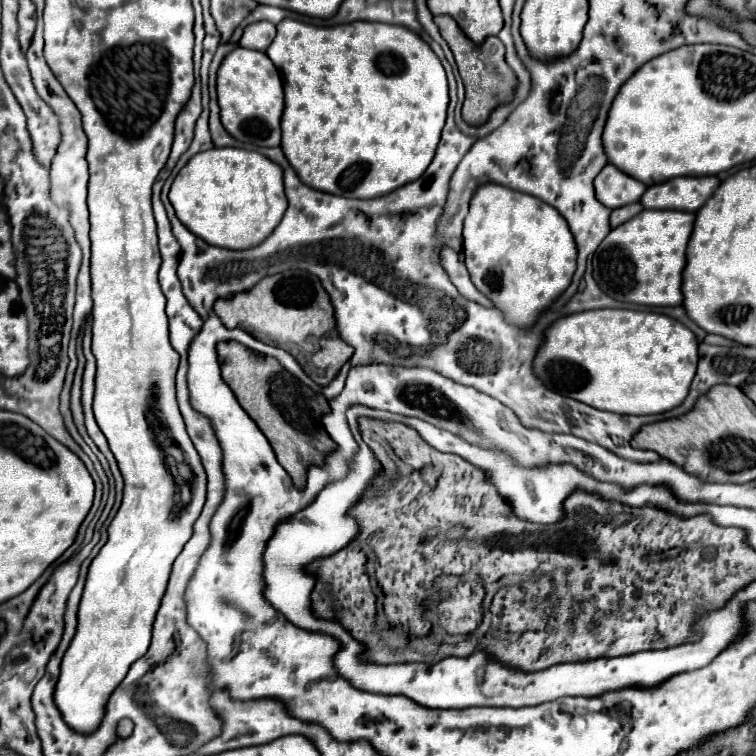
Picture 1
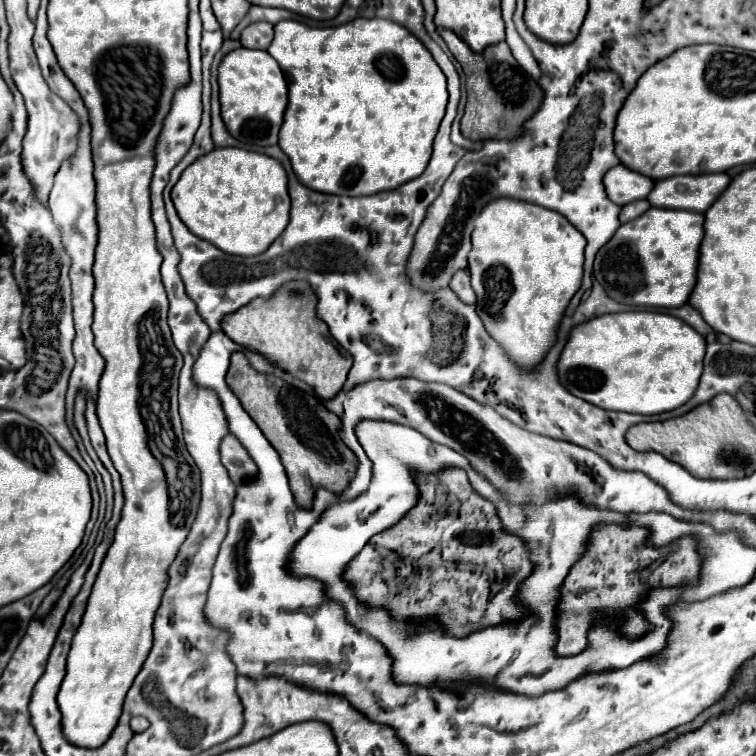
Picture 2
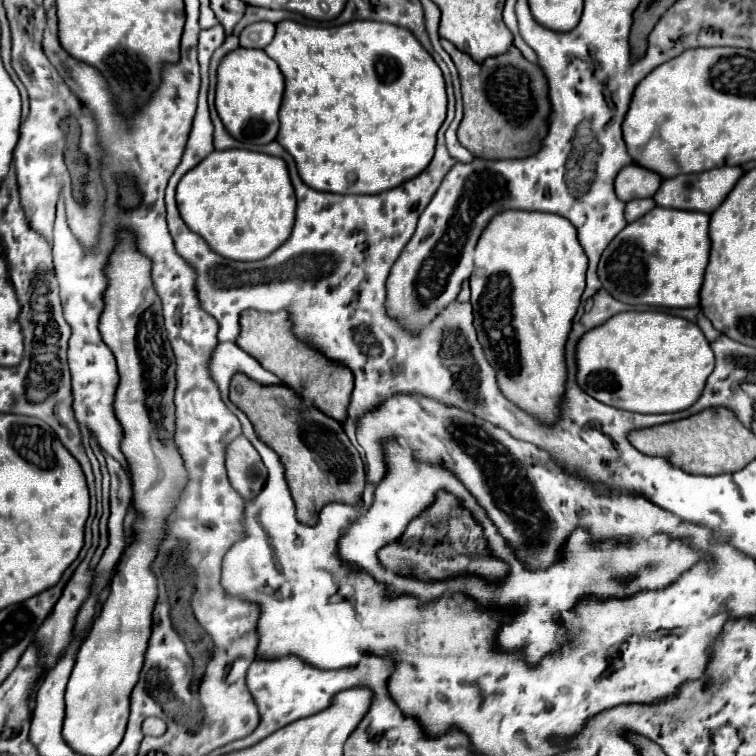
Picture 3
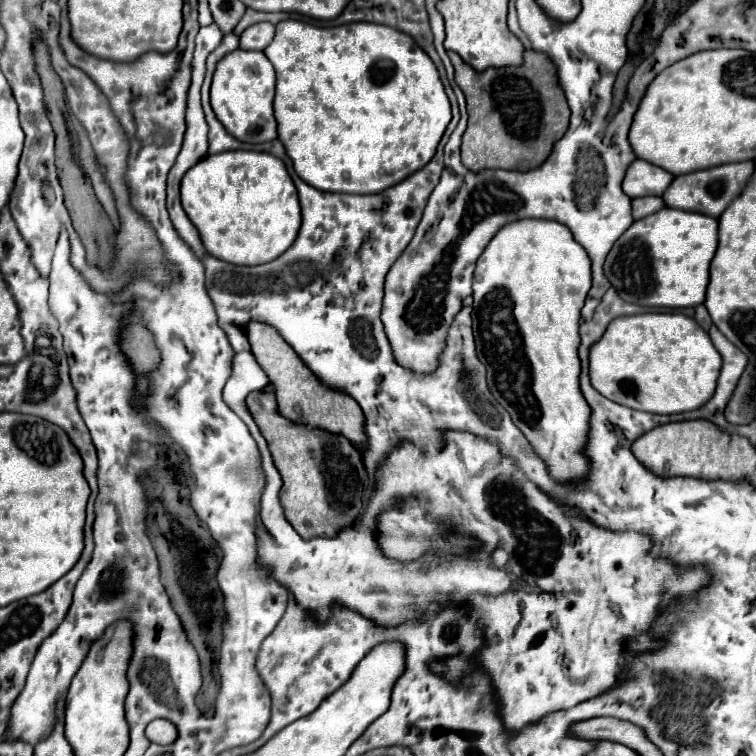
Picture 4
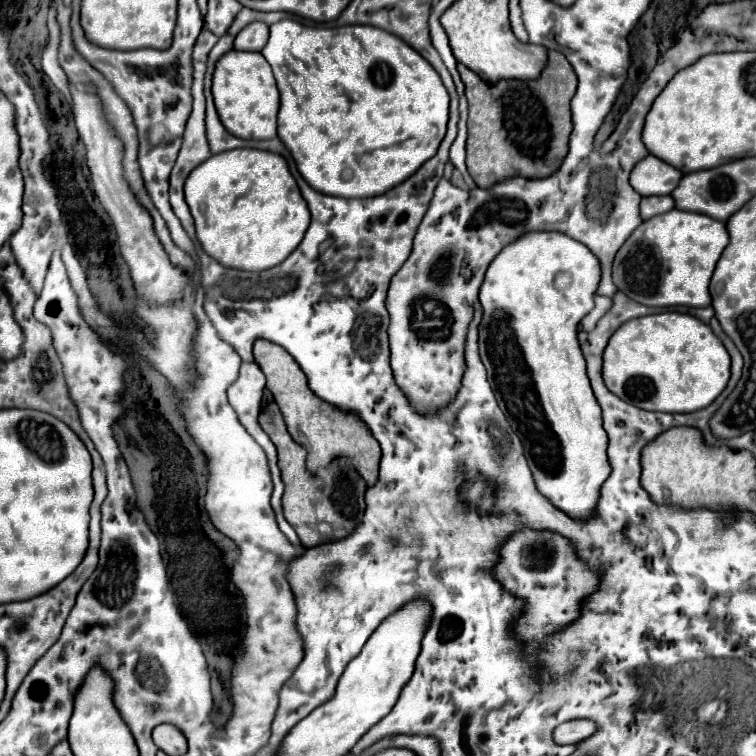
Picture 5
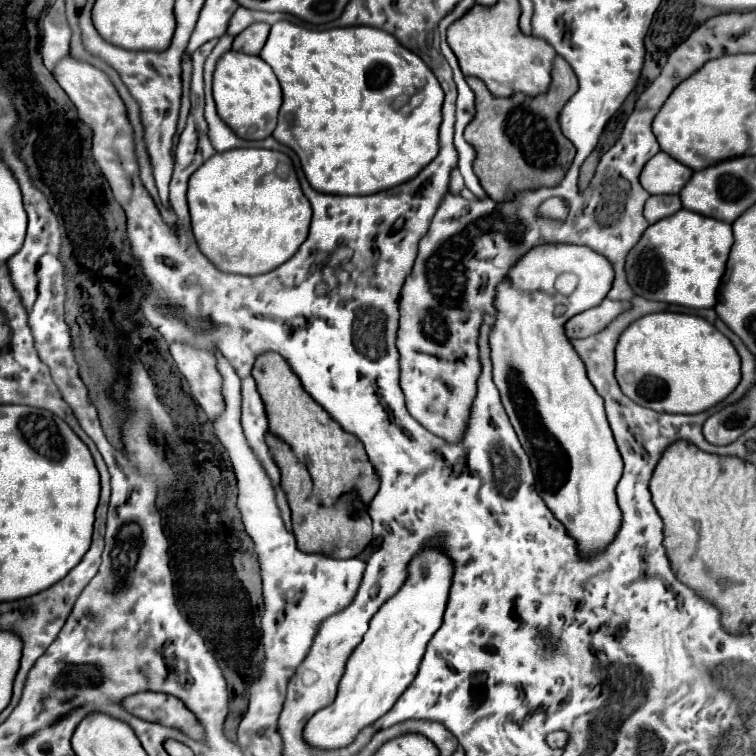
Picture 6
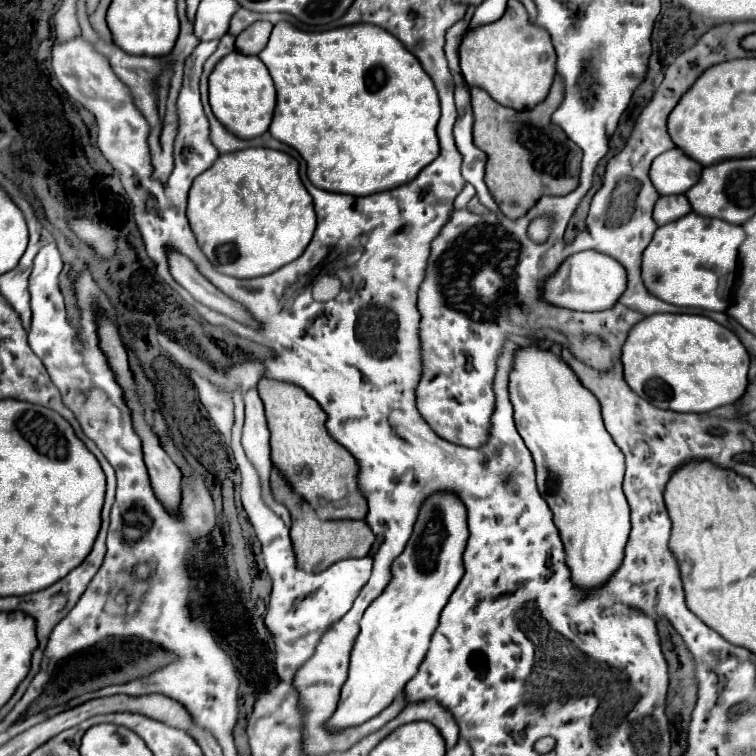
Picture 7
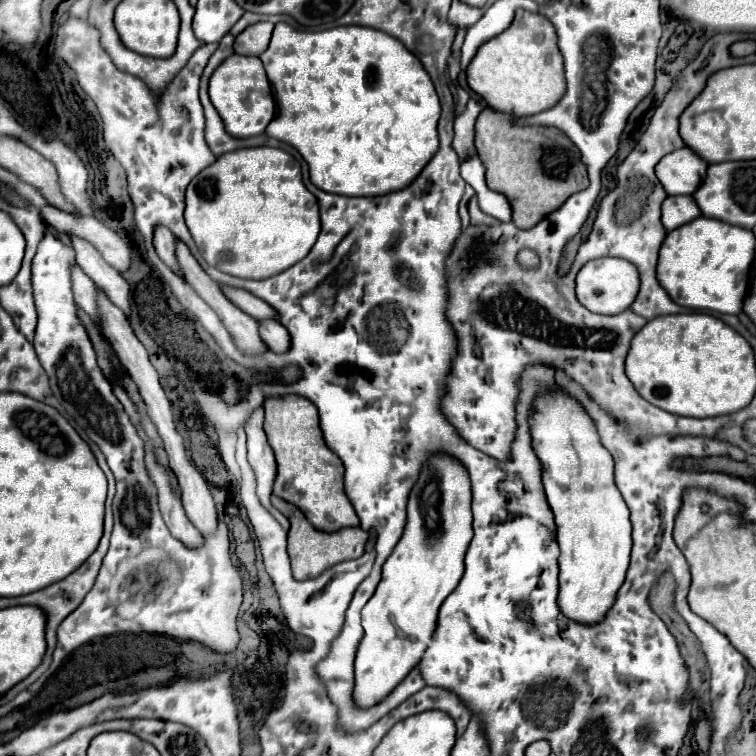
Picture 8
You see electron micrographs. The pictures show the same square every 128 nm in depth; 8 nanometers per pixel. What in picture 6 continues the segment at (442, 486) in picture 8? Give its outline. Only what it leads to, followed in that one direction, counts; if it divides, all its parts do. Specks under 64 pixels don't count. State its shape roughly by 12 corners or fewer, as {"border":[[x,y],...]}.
{"border":[[434,538],[372,616],[334,704],[304,728],[348,746],[416,678],[454,576]]}

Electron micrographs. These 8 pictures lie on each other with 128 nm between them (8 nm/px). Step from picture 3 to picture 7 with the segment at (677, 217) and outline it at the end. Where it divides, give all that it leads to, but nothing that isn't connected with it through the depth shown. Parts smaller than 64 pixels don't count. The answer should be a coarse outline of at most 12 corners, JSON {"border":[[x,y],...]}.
{"border":[[690,212],[644,250],[664,302],[726,312],[742,226]]}

